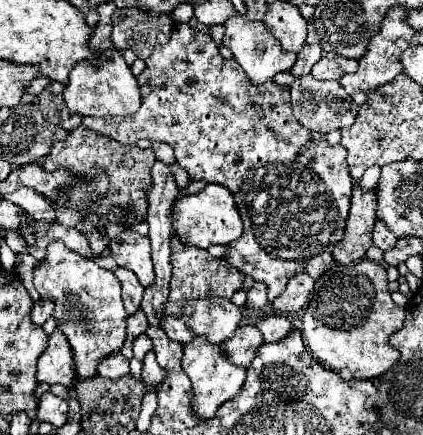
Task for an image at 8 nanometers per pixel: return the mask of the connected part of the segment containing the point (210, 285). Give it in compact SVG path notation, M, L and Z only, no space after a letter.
M178 238L170 240L172 246L172 280L170 280L170 296L164 304L164 316L174 316L180 318L184 310L184 302L190 298L212 298L212 296L222 296L222 298L232 298L232 294L242 288L244 274L232 268L228 262L216 262L208 250L194 248L194 246L182 246Z

